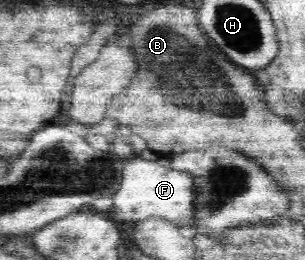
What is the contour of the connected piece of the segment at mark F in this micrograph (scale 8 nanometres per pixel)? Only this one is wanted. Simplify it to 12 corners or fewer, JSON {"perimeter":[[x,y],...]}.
{"perimeter":[[126,160],[112,218],[196,224],[192,174]]}

